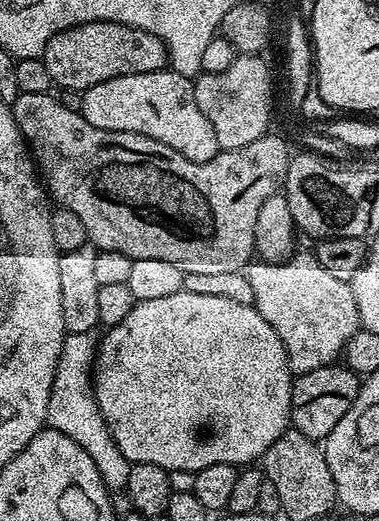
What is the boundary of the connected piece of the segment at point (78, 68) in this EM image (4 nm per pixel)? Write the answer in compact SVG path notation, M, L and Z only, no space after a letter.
M89 22L68 28L48 40L41 59L55 87L63 86L75 92L87 90L92 88L92 84L100 84L116 76L136 76L164 70L168 66L166 46L152 36L152 32L115 22Z

